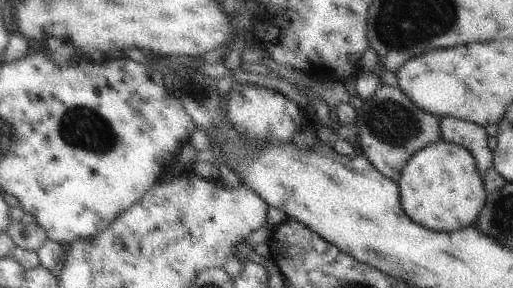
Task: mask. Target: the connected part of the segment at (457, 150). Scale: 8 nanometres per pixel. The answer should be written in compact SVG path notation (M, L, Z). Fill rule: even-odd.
M443 140L424 146L412 154L397 183L405 214L413 222L435 232L455 232L474 226L488 195L484 177L478 171L471 152L464 146Z

